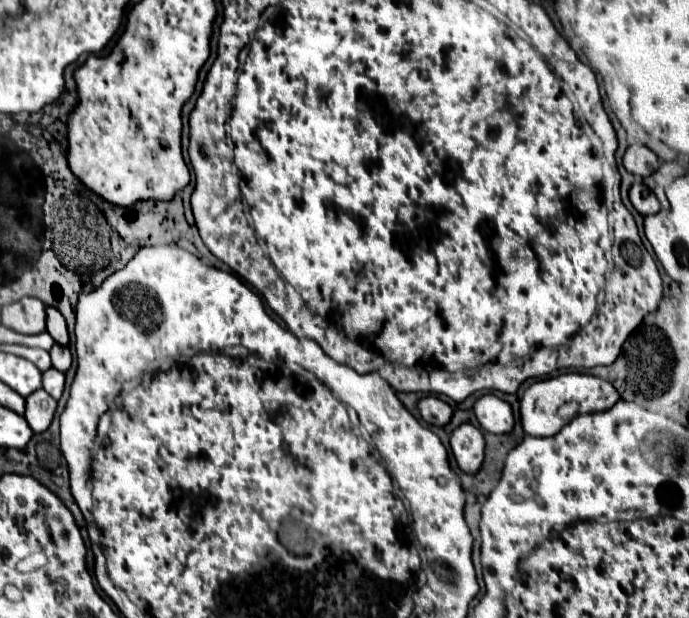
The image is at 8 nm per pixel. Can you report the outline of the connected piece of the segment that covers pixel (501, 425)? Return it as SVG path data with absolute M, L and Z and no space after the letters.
M494 394L482 396L474 404L474 414L476 414L480 426L492 434L506 434L514 426L514 416L512 416L510 404L500 400Z

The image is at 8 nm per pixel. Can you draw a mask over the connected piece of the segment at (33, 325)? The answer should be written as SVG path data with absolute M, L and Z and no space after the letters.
M22 298L2 306L2 324L22 334L40 334L46 330L46 306L38 298Z

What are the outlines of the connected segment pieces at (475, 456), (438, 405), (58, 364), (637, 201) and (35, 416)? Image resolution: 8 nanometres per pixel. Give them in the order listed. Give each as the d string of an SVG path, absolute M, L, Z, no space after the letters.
M472 424L458 426L450 436L450 448L462 472L474 474L484 460L484 436Z
M434 396L422 398L422 400L418 402L418 410L420 410L420 416L422 416L428 424L434 424L434 426L444 426L444 424L448 424L450 418L452 418L452 408L450 408L446 402L442 402L442 400L434 398Z
M54 344L52 350L50 350L50 356L52 356L52 366L56 370L60 370L60 372L66 372L70 368L70 364L72 364L72 354L70 354L70 350L66 346Z
M636 180L632 184L632 188L630 188L630 202L638 210L638 214L642 214L642 216L656 214L660 210L658 198L654 196L654 192L642 180Z
M46 390L32 392L26 398L26 412L24 412L24 418L26 418L28 426L32 428L32 432L40 434L40 432L48 430L54 410L56 410L56 400L50 398L50 394L46 394Z

